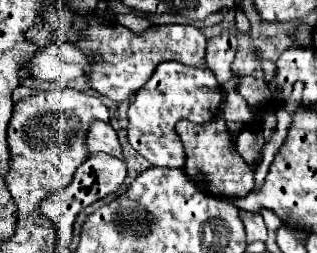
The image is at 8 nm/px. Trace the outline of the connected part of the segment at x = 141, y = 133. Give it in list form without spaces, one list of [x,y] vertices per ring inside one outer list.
[[[177,62],[159,64],[151,80],[139,88],[129,106],[129,142],[153,166],[183,168],[183,144],[175,132],[175,122],[187,118],[189,122],[203,124],[217,118],[221,104],[221,88],[209,68],[191,68]]]

